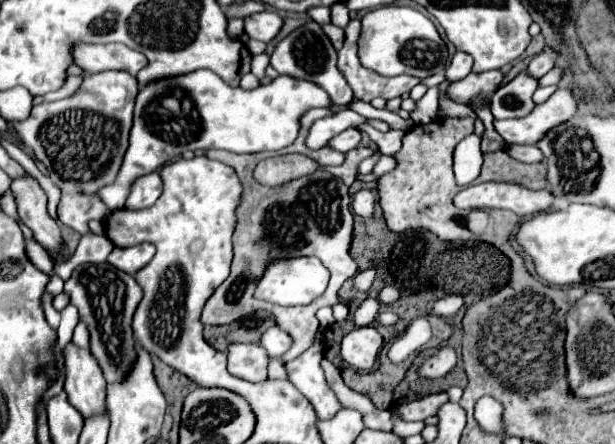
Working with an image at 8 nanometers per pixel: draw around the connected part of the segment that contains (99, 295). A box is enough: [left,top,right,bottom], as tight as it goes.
[57,262,143,382]

